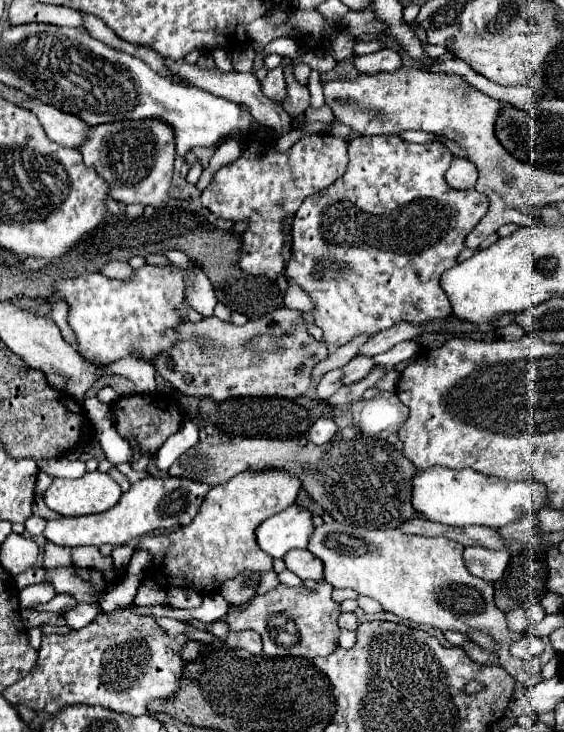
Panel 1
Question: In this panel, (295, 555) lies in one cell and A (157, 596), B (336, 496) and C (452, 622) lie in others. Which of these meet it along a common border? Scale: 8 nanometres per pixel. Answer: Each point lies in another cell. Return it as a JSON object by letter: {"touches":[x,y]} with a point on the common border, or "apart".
{"A":"apart","B":"apart","C":{"touches":[318,559]}}

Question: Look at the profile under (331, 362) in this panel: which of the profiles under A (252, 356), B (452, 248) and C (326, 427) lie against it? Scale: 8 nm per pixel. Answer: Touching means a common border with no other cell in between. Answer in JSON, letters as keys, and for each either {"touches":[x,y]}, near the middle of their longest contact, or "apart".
{"A":{"touches":[315,365]},"B":{"touches":[351,340]},"C":"apart"}

